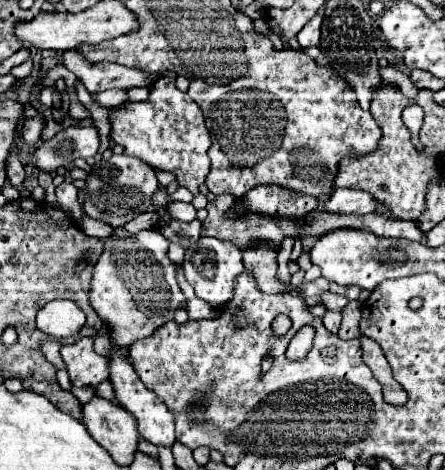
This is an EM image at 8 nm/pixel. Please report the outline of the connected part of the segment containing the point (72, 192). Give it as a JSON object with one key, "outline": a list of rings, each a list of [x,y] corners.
{"outline":[[[61,183],[55,193],[63,211],[67,211],[67,215],[71,215],[71,219],[75,219],[75,225],[79,227],[79,219],[85,217],[85,213],[81,211],[83,207],[79,203],[79,189],[73,183]]]}

